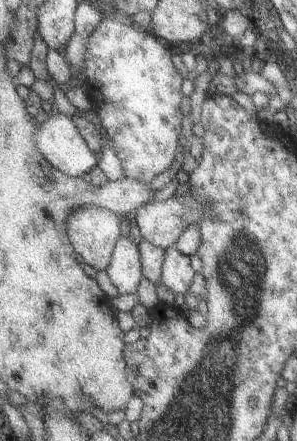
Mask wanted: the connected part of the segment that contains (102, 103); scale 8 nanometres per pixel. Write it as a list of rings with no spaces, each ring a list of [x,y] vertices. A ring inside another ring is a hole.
[[[113,17],[110,19],[105,18],[103,22],[97,26],[97,30],[95,30],[93,36],[91,36],[91,40],[89,40],[89,48],[87,48],[87,80],[92,89],[91,99],[95,100],[95,104],[97,108],[99,108],[97,114],[100,115],[101,122],[104,124],[105,128],[107,128],[111,146],[115,150],[122,166],[124,167],[125,176],[129,178],[151,183],[155,178],[157,178],[157,176],[169,171],[171,166],[175,164],[175,160],[177,160],[177,154],[179,154],[179,148],[181,148],[179,140],[181,140],[181,135],[183,135],[182,124],[183,120],[185,120],[183,110],[181,110],[183,100],[185,100],[181,88],[185,85],[186,78],[184,77],[184,74],[181,74],[181,72],[177,70],[177,66],[175,66],[175,62],[173,62],[173,56],[174,55],[171,54],[169,46],[163,44],[159,38],[152,36],[152,33],[141,32],[136,24],[133,24],[133,26],[127,26],[127,24],[118,22]]]

